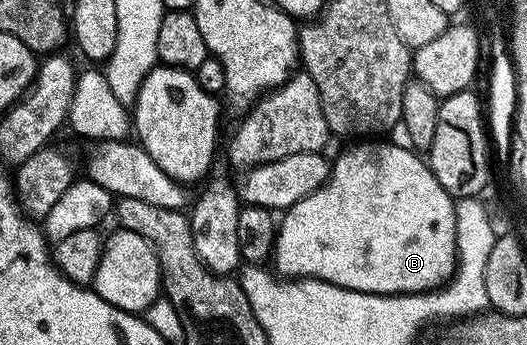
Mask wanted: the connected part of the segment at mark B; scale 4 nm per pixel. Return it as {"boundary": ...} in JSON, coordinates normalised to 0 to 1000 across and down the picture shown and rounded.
{"boundary":[[[683,412],[677,429],[668,429],[662,441],[653,441],[645,455],[636,458],[634,472],[628,478],[628,519],[620,533],[611,539],[607,551],[596,559],[588,574],[581,574],[573,586],[560,591],[556,603],[545,606],[537,617],[535,635],[528,649],[528,681],[524,690],[524,728],[520,733],[520,768],[524,765],[522,786],[529,791],[533,803],[546,812],[609,812],[620,823],[632,823],[643,835],[655,835],[666,846],[691,846],[696,858],[793,858],[801,846],[824,846],[841,838],[843,826],[865,797],[865,780],[869,774],[869,745],[865,739],[865,594],[867,583],[858,574],[856,562],[833,533],[831,516],[825,513],[818,487],[780,426],[765,423],[757,429],[751,417],[698,417],[706,412]]]}

